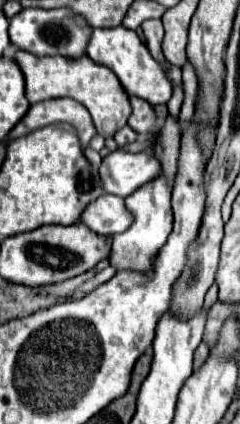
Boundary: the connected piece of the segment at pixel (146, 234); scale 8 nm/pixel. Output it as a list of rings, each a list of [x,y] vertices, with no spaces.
[[[161,175],[159,179],[143,185],[141,189],[137,189],[137,193],[129,195],[125,199],[127,209],[133,213],[135,221],[133,225],[115,235],[113,237],[113,247],[111,247],[111,257],[109,257],[109,265],[115,271],[149,271],[153,269],[153,261],[157,257],[157,253],[161,251],[161,245],[165,245],[169,233],[171,233],[171,225],[173,225],[173,211],[171,211],[171,189],[167,187],[165,175]]]

